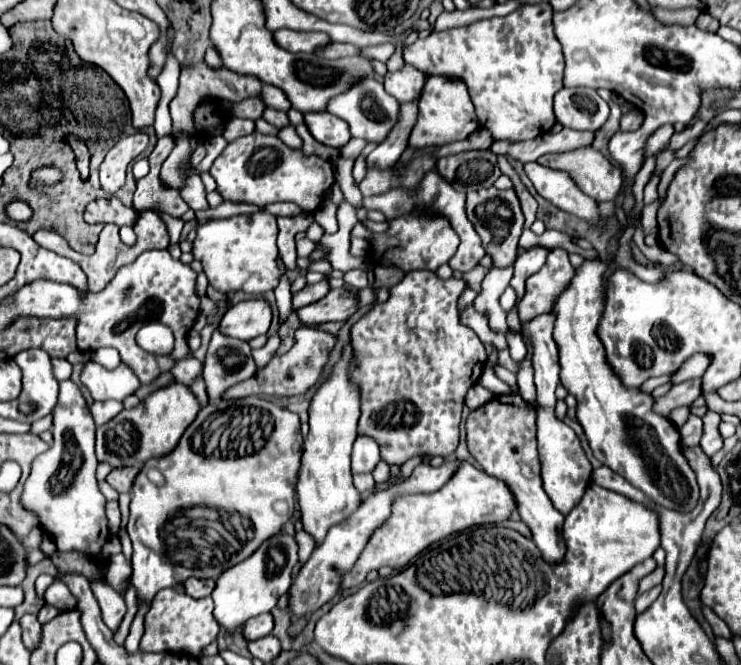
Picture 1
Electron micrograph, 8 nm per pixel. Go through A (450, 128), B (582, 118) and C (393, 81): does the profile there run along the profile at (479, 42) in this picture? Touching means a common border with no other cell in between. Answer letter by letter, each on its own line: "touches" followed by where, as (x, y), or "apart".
A: touches (466, 88)
B: touches (553, 103)
C: touches (416, 68)

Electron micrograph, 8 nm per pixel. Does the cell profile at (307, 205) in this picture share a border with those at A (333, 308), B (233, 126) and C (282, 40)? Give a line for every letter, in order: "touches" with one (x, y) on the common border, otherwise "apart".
A: apart
B: touches (240, 136)
C: apart

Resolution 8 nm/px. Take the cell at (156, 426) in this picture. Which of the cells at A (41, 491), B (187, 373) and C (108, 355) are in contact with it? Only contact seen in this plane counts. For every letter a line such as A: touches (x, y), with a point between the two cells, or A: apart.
A: touches (95, 444)
B: touches (181, 382)
C: apart

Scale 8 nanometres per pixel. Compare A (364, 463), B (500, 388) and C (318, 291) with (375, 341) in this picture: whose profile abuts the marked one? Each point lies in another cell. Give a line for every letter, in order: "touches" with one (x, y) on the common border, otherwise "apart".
A: touches (373, 441)
B: touches (483, 367)
C: apart

